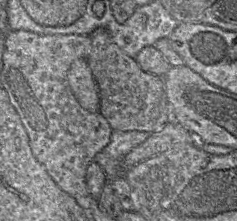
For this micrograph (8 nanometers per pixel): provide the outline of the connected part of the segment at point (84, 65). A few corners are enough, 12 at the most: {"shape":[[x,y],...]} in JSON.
{"shape":[[76,59],[68,81],[79,104],[100,112],[100,93],[87,59]]}

